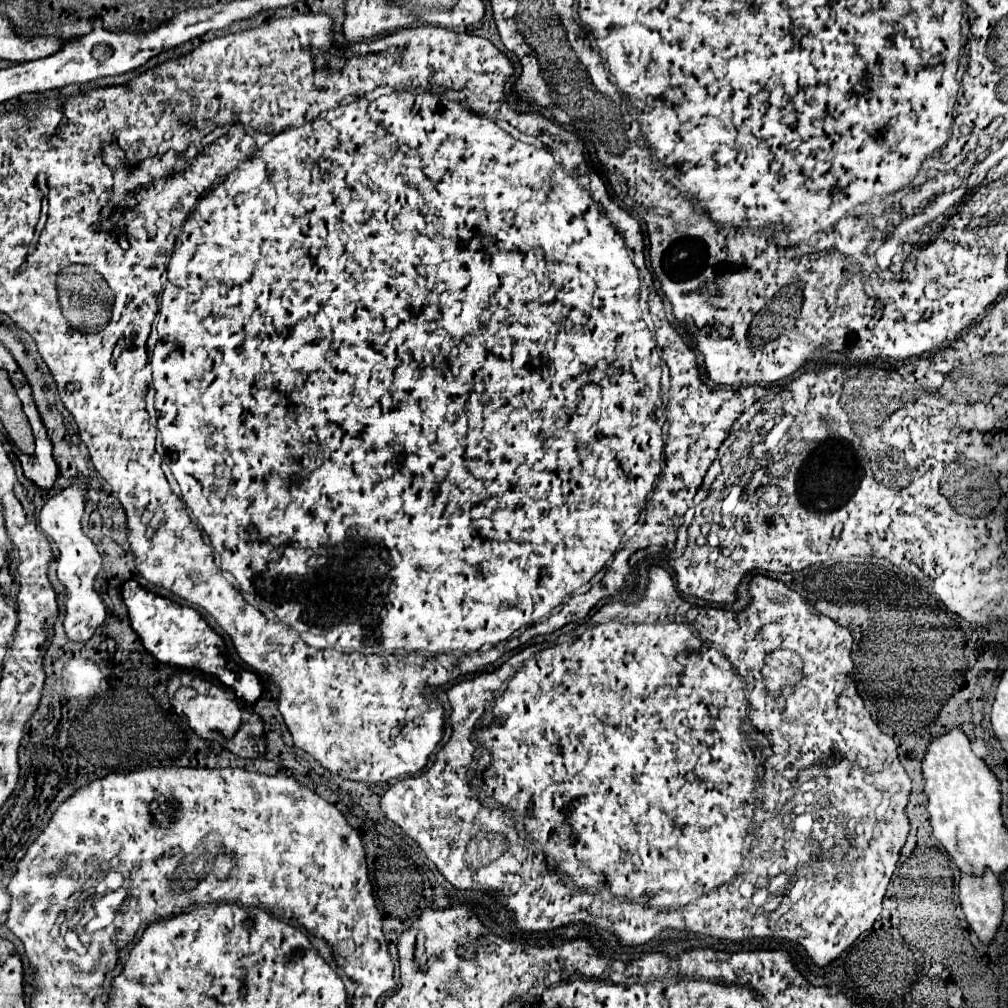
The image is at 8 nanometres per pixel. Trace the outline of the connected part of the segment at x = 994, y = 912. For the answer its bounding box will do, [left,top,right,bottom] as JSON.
[958,872,1004,944]

